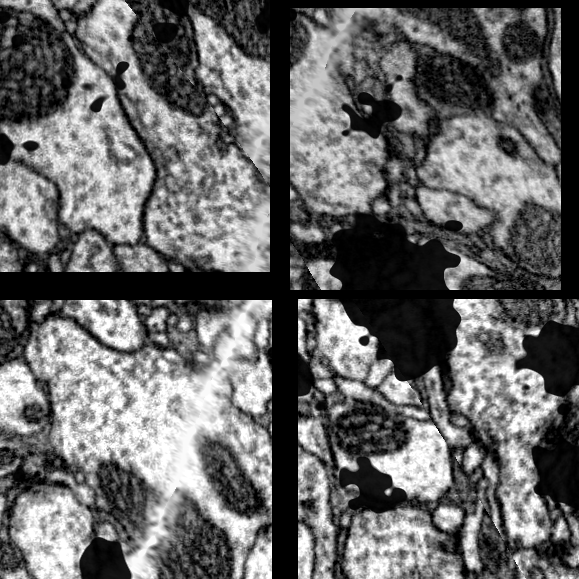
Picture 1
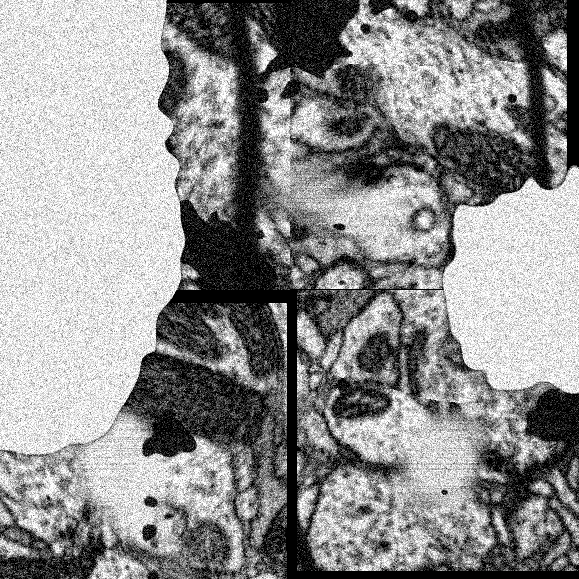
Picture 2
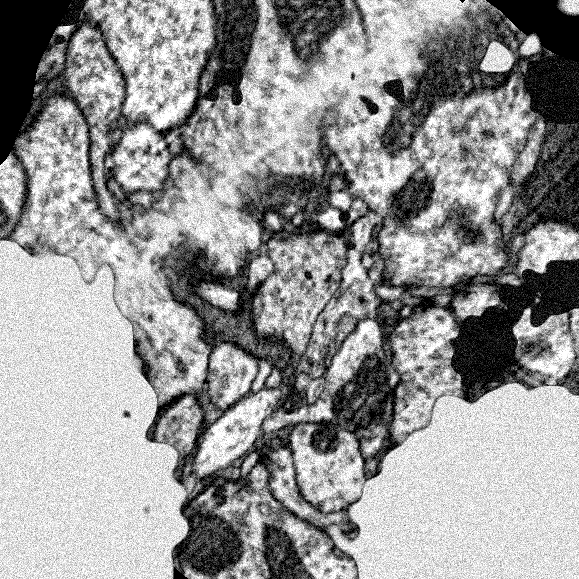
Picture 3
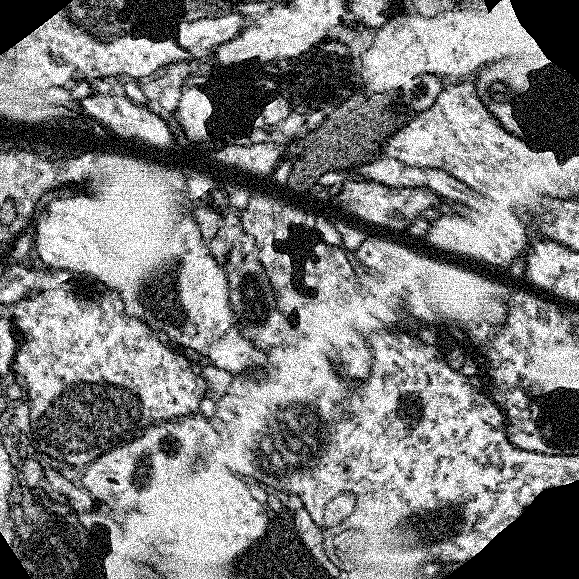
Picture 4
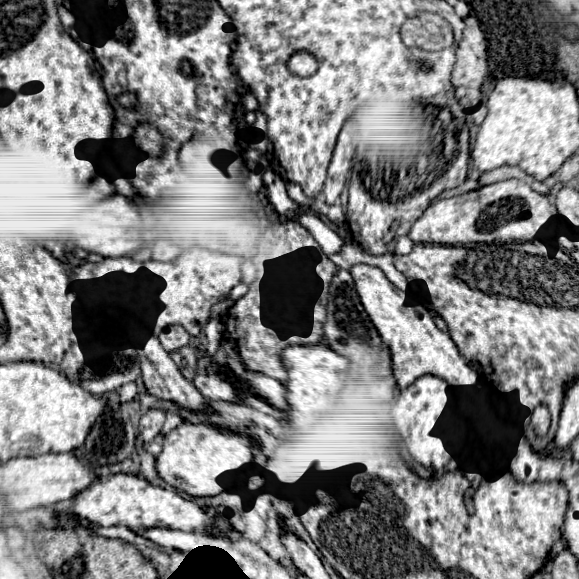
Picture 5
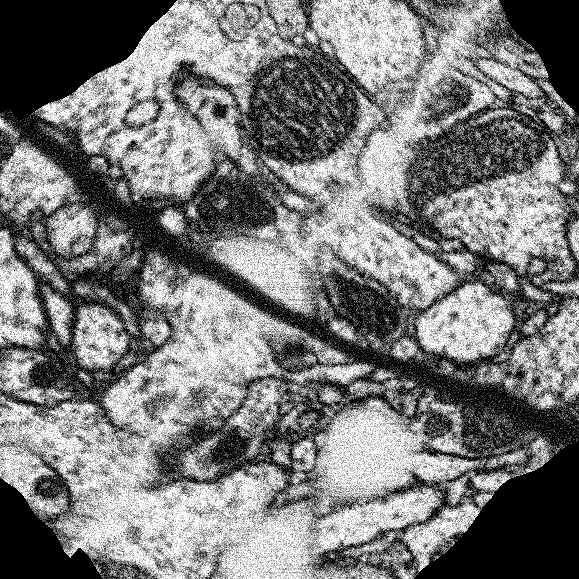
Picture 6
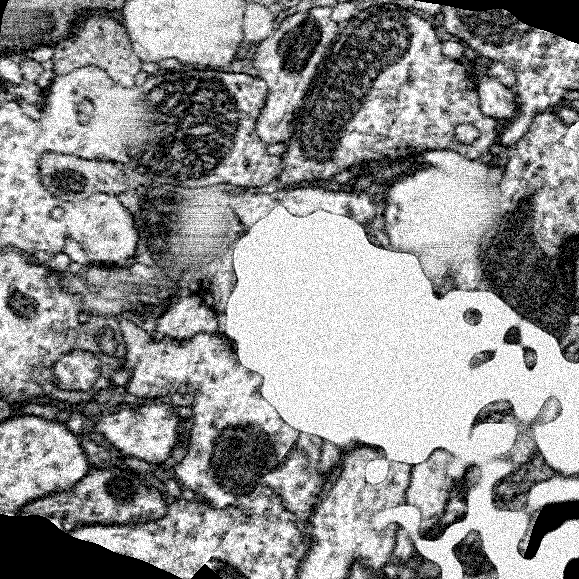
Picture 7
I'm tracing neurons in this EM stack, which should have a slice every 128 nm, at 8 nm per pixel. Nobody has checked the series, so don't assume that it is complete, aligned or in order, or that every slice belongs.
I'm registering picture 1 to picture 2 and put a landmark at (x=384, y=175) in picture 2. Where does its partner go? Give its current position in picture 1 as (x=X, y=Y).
(x=50, y=495)

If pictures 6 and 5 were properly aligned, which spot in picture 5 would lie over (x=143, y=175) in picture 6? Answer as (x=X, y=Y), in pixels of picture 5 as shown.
(x=277, y=119)

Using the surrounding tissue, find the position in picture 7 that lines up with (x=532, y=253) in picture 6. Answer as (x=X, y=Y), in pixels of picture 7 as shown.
(x=456, y=132)

